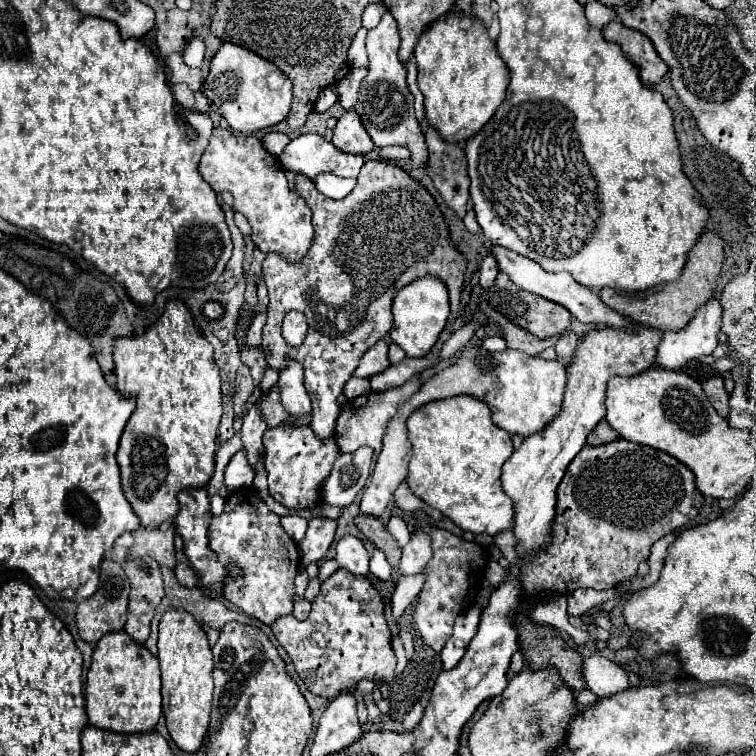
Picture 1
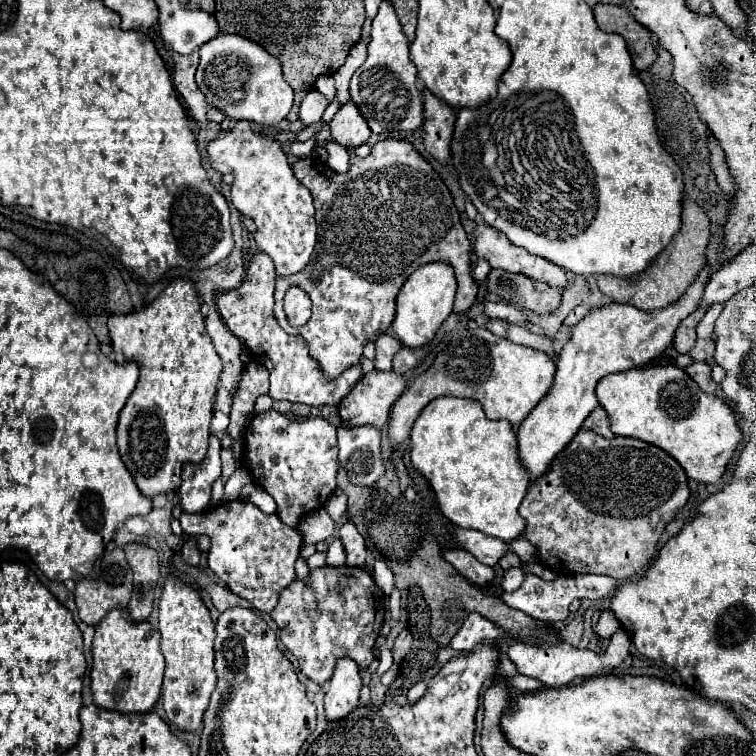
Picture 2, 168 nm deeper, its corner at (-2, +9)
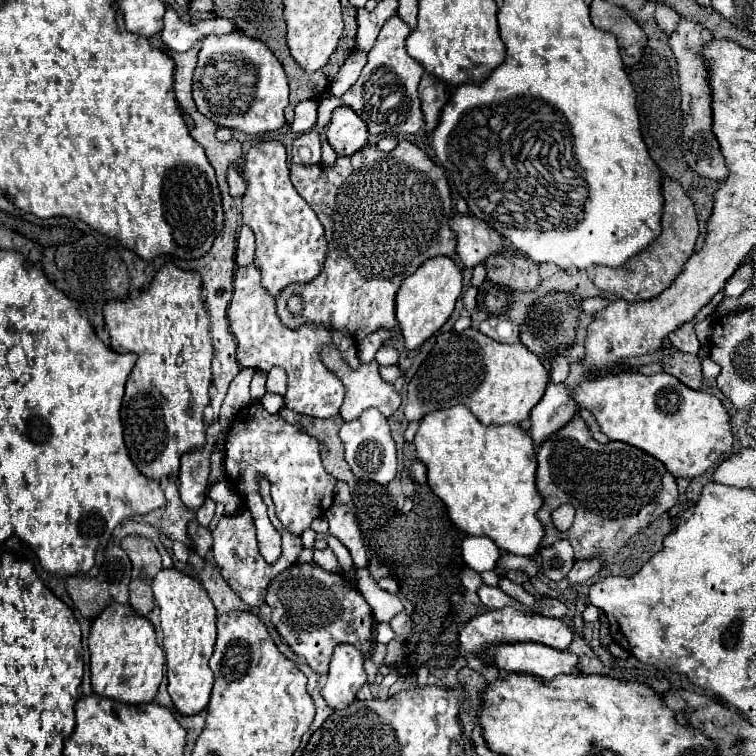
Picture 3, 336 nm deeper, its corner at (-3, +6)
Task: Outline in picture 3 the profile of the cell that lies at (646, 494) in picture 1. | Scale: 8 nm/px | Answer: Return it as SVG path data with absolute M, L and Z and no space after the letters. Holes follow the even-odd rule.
M576 414L568 424L564 424L558 432L554 432L554 436L550 436L548 440L544 440L538 446L538 474L536 474L536 486L540 490L540 494L544 496L544 506L538 510L538 520L544 526L544 540L542 546L552 546L558 536L568 538L574 554L578 560L582 558L590 558L596 552L602 552L604 558L604 566L608 566L614 558L614 554L634 536L638 534L642 528L646 528L656 516L660 516L662 512L670 510L676 500L678 500L678 490L676 490L676 480L674 476L670 476L670 472L664 468L664 464L660 460L656 460L654 456L624 444L624 442L608 442L608 444L598 444L590 432L586 422L582 420L580 414ZM560 504L572 504L576 508L576 518L574 524L560 534L554 524L552 524L552 512L560 506Z

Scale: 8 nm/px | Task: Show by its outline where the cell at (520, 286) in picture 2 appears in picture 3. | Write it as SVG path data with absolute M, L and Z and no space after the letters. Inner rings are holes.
M514 250L490 256L486 260L486 278L492 284L500 284L508 290L522 290L522 292L536 290L538 284L542 282L538 266Z

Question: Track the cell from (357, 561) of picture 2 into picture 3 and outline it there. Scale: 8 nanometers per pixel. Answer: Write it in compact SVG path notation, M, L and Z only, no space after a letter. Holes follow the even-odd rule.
M334 502L334 506L326 510L326 518L330 522L330 534L336 536L350 550L354 558L354 566L364 568L364 564L368 562L366 548L362 542L362 534L360 534L360 526L354 510L348 504Z

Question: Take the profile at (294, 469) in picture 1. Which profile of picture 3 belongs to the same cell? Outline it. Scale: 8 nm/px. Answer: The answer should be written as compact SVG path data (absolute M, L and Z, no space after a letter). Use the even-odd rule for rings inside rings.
M260 402L248 404L246 408L242 408L236 414L236 418L232 420L232 426L226 434L224 448L226 448L224 464L226 464L226 474L230 478L230 484L240 494L240 498L244 500L244 506L250 510L250 514L254 518L258 548L260 548L262 558L268 564L272 564L278 560L278 546L272 544L274 528L268 522L266 506L258 494L256 474L264 474L270 478L276 516L288 532L298 534L298 536L306 528L310 528L314 518L322 516L332 506L336 480L322 466L318 440L312 438L310 434L302 432L298 426L288 424L284 418L280 418L280 414L266 412Z

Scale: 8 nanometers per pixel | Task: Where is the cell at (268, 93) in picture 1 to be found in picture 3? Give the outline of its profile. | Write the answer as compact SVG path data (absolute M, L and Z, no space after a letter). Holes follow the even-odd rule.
M242 32L206 36L198 52L198 64L192 80L192 98L198 112L210 118L216 126L240 130L244 134L264 134L286 124L284 108L288 104L288 80L282 64L270 52L270 48L266 48L266 44Z

